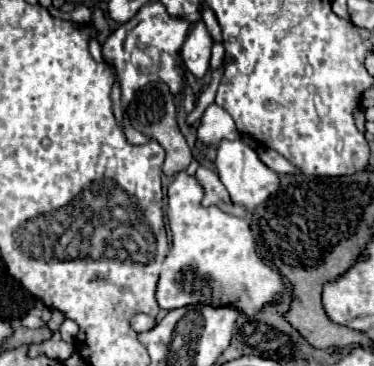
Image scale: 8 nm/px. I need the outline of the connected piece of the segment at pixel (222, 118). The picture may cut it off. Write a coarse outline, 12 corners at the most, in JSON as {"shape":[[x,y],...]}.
{"shape":[[212,103],[202,115],[198,139],[218,147],[240,139],[234,119]]}

